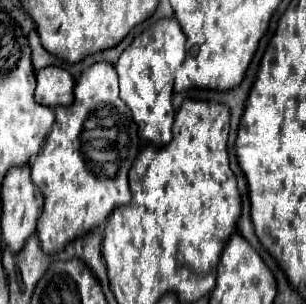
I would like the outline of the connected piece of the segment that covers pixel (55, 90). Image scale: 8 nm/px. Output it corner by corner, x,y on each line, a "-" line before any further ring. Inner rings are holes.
53,65
43,67
37,71
35,101
39,101
45,107
71,105
73,87
75,87
75,81
69,75
69,71
61,69
61,67
53,67

